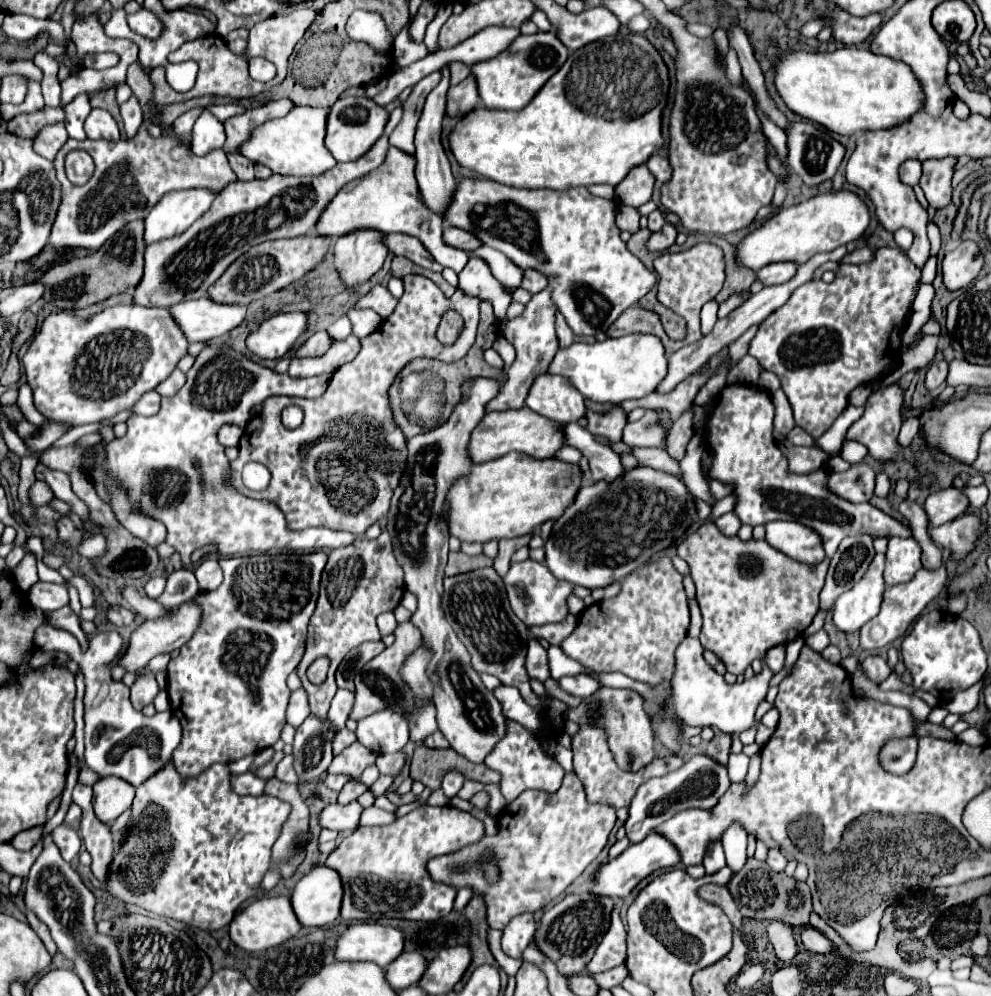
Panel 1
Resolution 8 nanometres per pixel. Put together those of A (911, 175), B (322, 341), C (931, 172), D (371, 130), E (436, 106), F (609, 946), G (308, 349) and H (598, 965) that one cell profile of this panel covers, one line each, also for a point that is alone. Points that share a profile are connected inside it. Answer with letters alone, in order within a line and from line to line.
A
B G
C
D
E
F H

